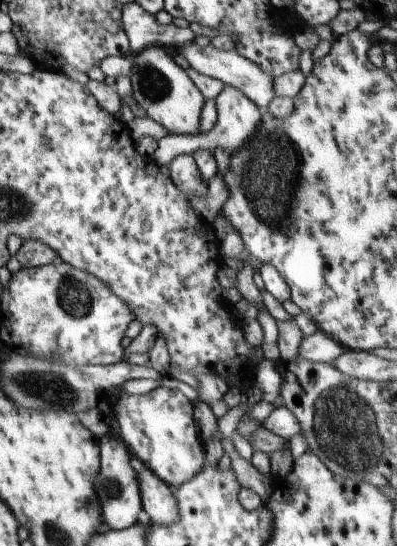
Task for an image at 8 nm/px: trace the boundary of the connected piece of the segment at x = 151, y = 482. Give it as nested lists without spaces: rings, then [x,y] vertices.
[[[132,456],[131,467],[137,471],[142,507],[153,525],[173,525],[179,519],[179,507],[174,488],[149,471],[137,456]]]

